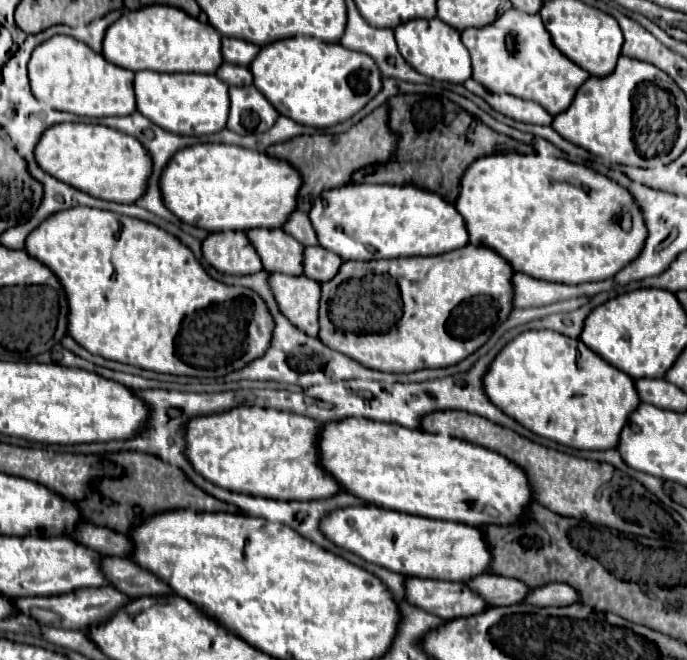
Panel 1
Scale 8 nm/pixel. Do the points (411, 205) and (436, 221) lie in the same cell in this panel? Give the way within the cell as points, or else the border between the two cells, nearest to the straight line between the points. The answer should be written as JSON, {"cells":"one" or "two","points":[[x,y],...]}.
{"cells":"one","points":[[431,220]]}

